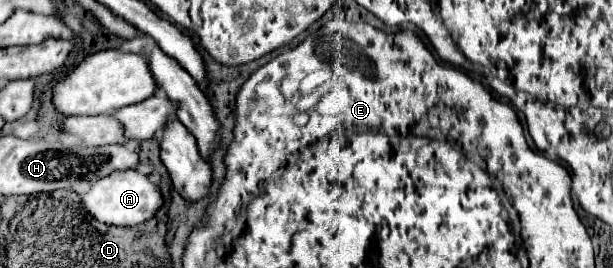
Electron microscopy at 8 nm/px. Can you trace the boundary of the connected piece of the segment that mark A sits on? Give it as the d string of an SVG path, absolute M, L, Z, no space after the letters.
M115 171L115 175L107 175L93 183L91 191L81 195L87 211L101 223L119 225L119 227L135 227L155 217L155 213L163 207L163 195L159 185L151 183L147 175L137 171Z

